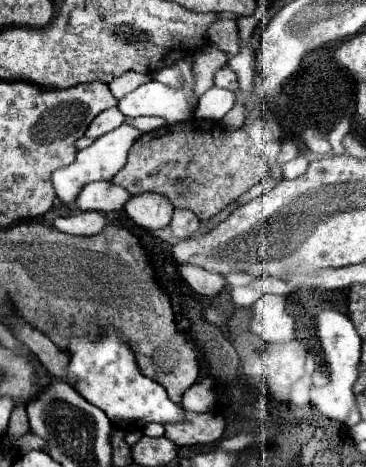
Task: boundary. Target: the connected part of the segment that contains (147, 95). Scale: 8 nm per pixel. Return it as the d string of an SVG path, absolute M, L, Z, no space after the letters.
M190 57L176 63L184 75L182 89L170 89L158 81L150 81L138 87L136 91L132 91L130 95L126 95L124 99L120 99L118 109L124 115L130 115L132 119L142 117L142 115L162 117L166 119L166 123L180 123L184 119L192 119L196 103L192 95L194 73L192 73L190 63L192 63Z

